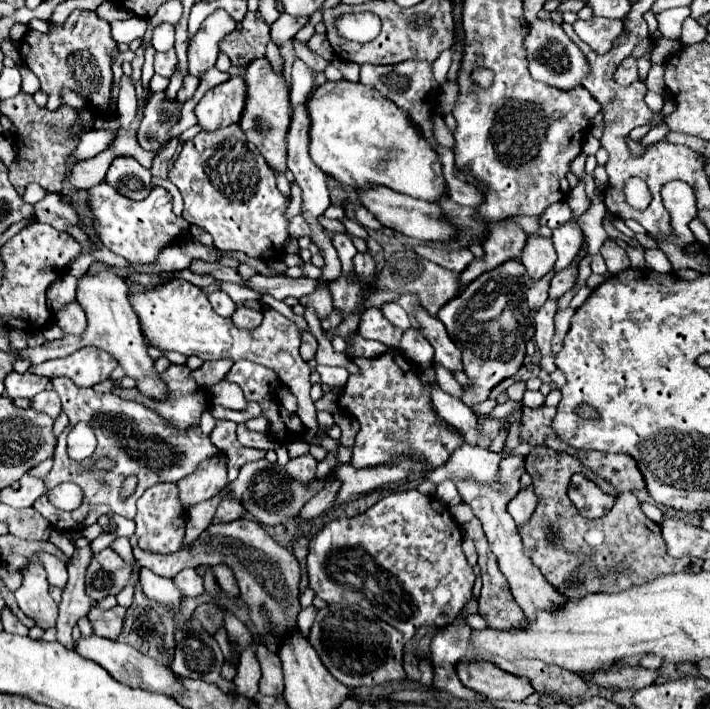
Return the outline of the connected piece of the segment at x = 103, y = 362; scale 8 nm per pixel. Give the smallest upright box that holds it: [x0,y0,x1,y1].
[29,346,117,388]

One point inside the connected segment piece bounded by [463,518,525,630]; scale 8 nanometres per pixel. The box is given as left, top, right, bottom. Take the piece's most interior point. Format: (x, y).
(497, 605)

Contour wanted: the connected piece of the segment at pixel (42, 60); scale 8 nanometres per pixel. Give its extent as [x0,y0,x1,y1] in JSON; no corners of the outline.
[19,10,117,114]

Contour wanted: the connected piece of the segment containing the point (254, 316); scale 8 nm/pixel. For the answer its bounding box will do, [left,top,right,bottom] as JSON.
[233,306,263,330]

